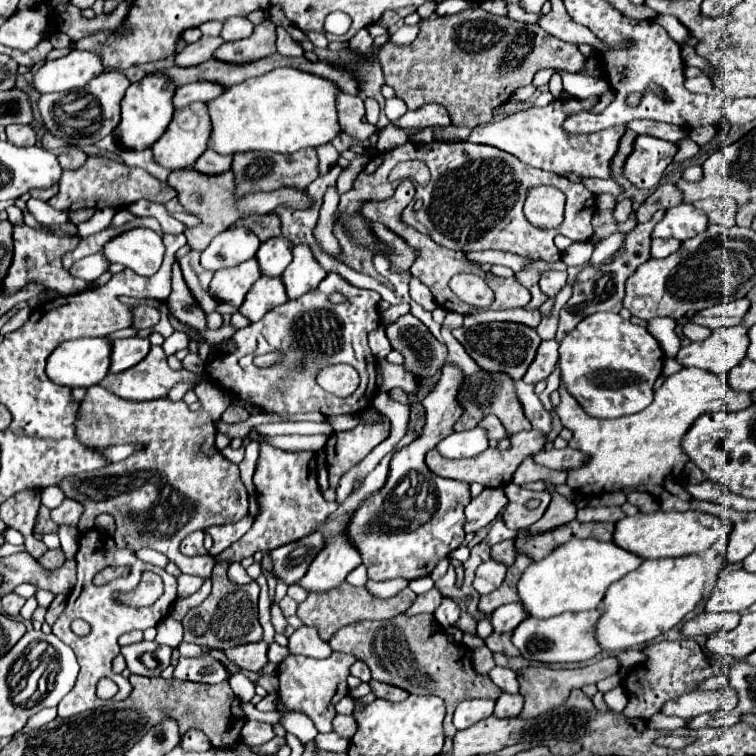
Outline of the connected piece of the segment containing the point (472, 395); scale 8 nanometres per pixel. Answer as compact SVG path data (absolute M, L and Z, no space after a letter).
M485 371L465 377L463 387L459 389L459 403L463 405L463 409L477 409L479 419L487 413L497 415L507 429L507 437L531 429L531 423L525 419L523 409L519 407L519 399L515 399L513 381L509 375Z

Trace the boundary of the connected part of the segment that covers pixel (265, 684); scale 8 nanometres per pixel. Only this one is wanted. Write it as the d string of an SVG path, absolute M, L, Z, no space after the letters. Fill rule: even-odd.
M243 671L245 675L249 675L249 679L257 681L269 695L277 695L277 689L279 689L279 681L277 681L277 675L265 675L265 677L259 677L257 673L249 673L249 671Z

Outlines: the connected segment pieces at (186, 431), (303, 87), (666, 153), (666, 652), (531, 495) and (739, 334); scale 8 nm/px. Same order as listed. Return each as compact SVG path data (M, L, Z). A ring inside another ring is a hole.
M200 381L197 385L199 386L196 386L195 392L201 403L201 409L195 413L189 411L189 407L183 401L171 403L169 399L157 399L157 401L147 401L147 403L131 403L131 401L119 399L117 395L111 395L107 389L99 385L89 387L79 407L79 419L75 421L78 440L88 447L101 448L116 444L137 445L141 443L143 449L135 451L133 455L129 455L127 459L115 465L107 465L99 471L91 471L79 477L65 479L61 483L61 489L65 491L67 497L77 499L85 507L85 515L79 521L79 531L89 531L95 525L97 515L109 513L117 521L115 543L119 547L127 547L131 551L137 551L143 547L155 549L167 555L171 561L175 561L183 573L207 579L211 575L215 561L213 559L195 561L191 557L183 557L179 553L179 543L193 531L203 531L213 525L235 523L237 519L247 517L249 515L249 495L239 477L237 465L231 463L227 457L223 457L221 451L215 447L217 423L221 421L223 411L231 405L229 393L209 381Z
M273 69L265 75L251 77L207 101L211 117L211 135L207 149L219 155L247 151L295 153L303 147L319 147L339 135L335 95L339 89L323 77L299 69Z
M639 135L633 143L631 155L625 159L623 175L637 189L651 189L659 183L665 167L673 161L677 149L677 143Z
M679 639L679 641L661 641L661 643L653 643L647 645L643 649L649 657L649 661L645 665L635 667L633 671L629 671L623 687L629 693L629 703L623 709L623 715L633 719L649 719L651 715L659 713L661 705L669 699L675 699L679 695L685 695L689 691L693 691L697 687L699 681L717 675L719 669L723 671L723 667L715 661L709 661L701 647L697 645L695 639Z
M509 483L505 487L505 495L507 495L509 503L507 503L503 521L509 529L515 529L515 531L519 531L523 527L531 527L533 523L537 523L539 517L543 517L543 513L547 511L547 507L551 503L549 491L527 491L527 489L521 489L515 483ZM529 499L539 499L541 505L537 509L527 509L525 503Z
M719 327L705 341L681 347L677 361L683 367L705 369L713 375L727 375L747 353L747 327Z

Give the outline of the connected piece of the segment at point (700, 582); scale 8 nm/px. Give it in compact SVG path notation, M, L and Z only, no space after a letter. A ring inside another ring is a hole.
M701 557L643 561L627 577L615 581L603 599L603 613L595 623L595 639L603 651L625 651L651 643L661 633L675 627L703 595L707 565Z

